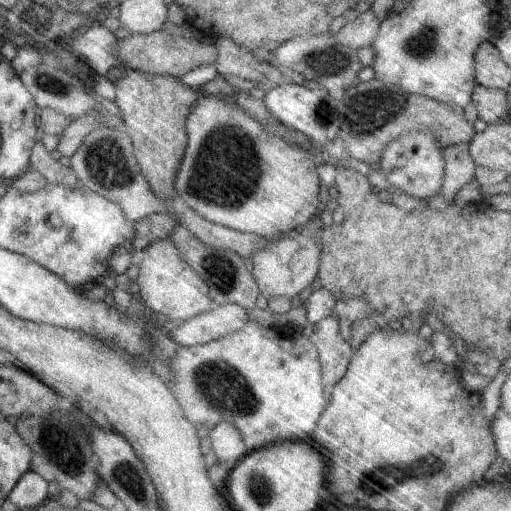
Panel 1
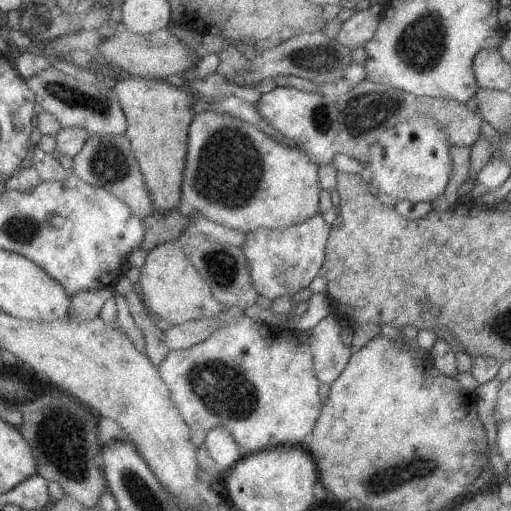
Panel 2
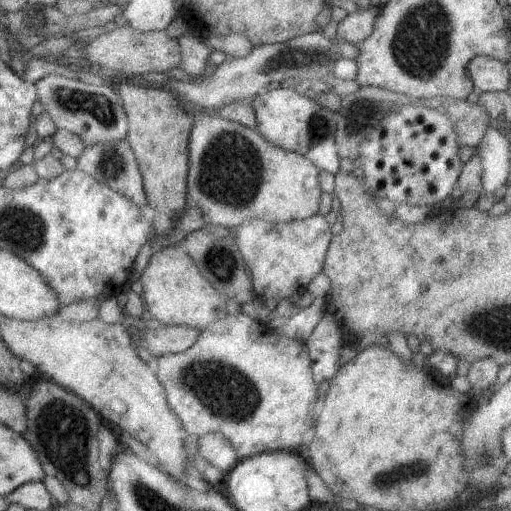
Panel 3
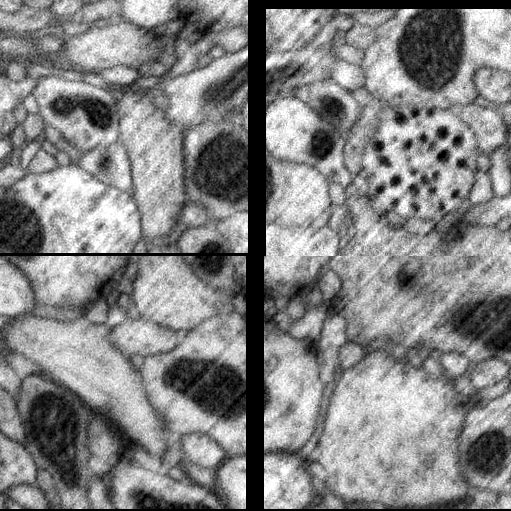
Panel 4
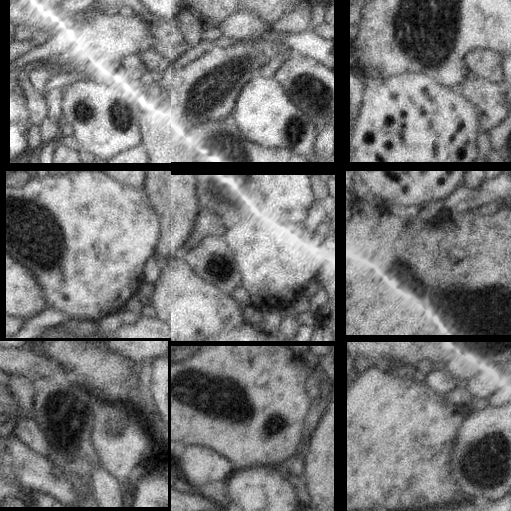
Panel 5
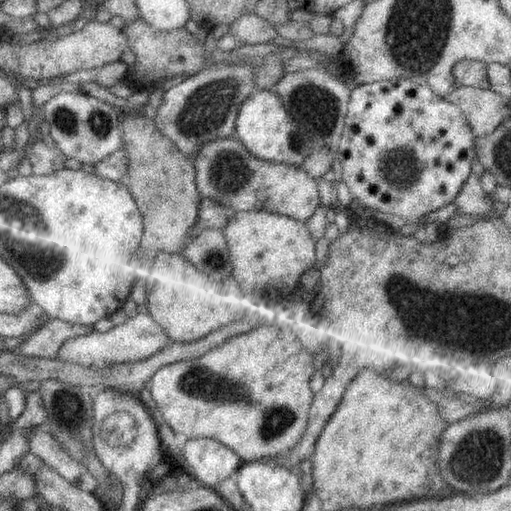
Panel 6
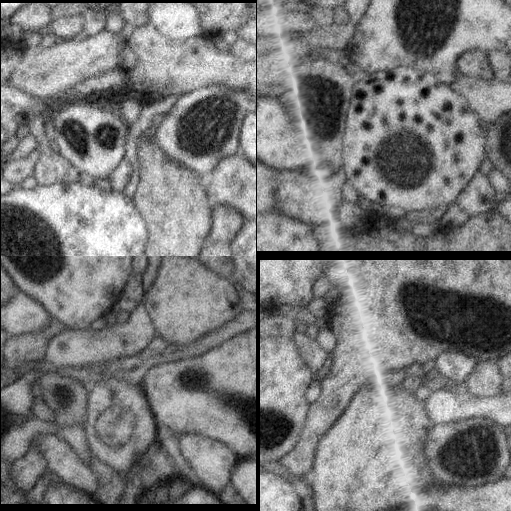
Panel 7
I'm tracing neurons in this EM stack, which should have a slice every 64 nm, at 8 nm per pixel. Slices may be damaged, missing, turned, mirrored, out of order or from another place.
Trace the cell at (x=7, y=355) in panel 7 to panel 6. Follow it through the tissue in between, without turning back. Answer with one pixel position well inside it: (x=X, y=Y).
(x=45, y=344)

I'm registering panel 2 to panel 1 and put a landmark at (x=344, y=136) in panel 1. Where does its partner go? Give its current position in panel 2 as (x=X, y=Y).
(x=344, y=136)

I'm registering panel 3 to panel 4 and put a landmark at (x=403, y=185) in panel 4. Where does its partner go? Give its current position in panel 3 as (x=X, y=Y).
(x=393, y=176)

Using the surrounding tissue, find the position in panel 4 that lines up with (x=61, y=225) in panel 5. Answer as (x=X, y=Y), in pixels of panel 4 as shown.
(x=44, y=222)

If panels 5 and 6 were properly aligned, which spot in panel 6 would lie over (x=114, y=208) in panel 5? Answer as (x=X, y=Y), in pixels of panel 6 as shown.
(x=99, y=207)

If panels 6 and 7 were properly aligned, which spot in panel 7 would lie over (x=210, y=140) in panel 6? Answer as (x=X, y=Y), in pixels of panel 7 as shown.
(x=218, y=150)

